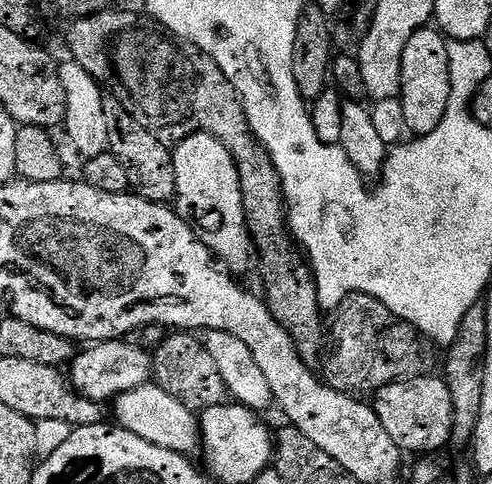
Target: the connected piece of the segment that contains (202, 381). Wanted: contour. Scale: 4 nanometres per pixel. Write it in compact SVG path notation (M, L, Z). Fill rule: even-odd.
M172 331L167 334L163 343L156 348L152 358L152 369L155 384L160 385L170 395L195 411L203 411L215 405L225 404L229 396L222 371L206 351L203 340L188 331Z

